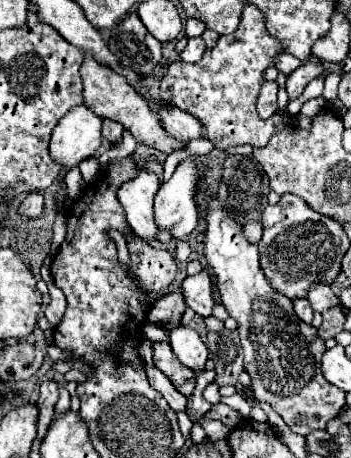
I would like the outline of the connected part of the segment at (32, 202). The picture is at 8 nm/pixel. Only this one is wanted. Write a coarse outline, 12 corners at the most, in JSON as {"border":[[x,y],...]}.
{"border":[[31,192],[21,202],[19,212],[37,218],[43,212],[45,198]]}

